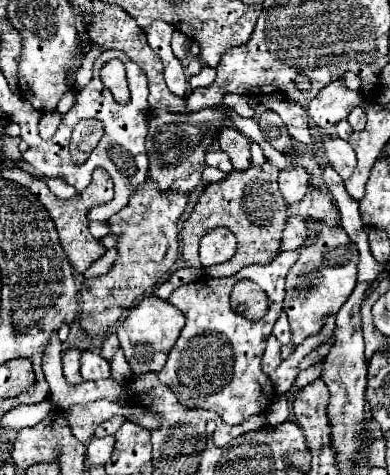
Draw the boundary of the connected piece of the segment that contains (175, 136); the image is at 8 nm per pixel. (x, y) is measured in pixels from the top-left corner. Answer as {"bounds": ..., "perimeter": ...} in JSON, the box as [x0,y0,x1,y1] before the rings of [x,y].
{"bounds":[146,107,224,193],"perimeter":[[[206,107],[196,113],[172,115],[164,111],[154,111],[148,117],[148,135],[146,135],[146,153],[150,159],[148,177],[160,191],[176,191],[176,193],[190,193],[198,181],[200,173],[206,167],[204,155],[206,149],[212,145],[216,131],[222,127],[224,117],[212,117],[212,111],[218,107]]]}

